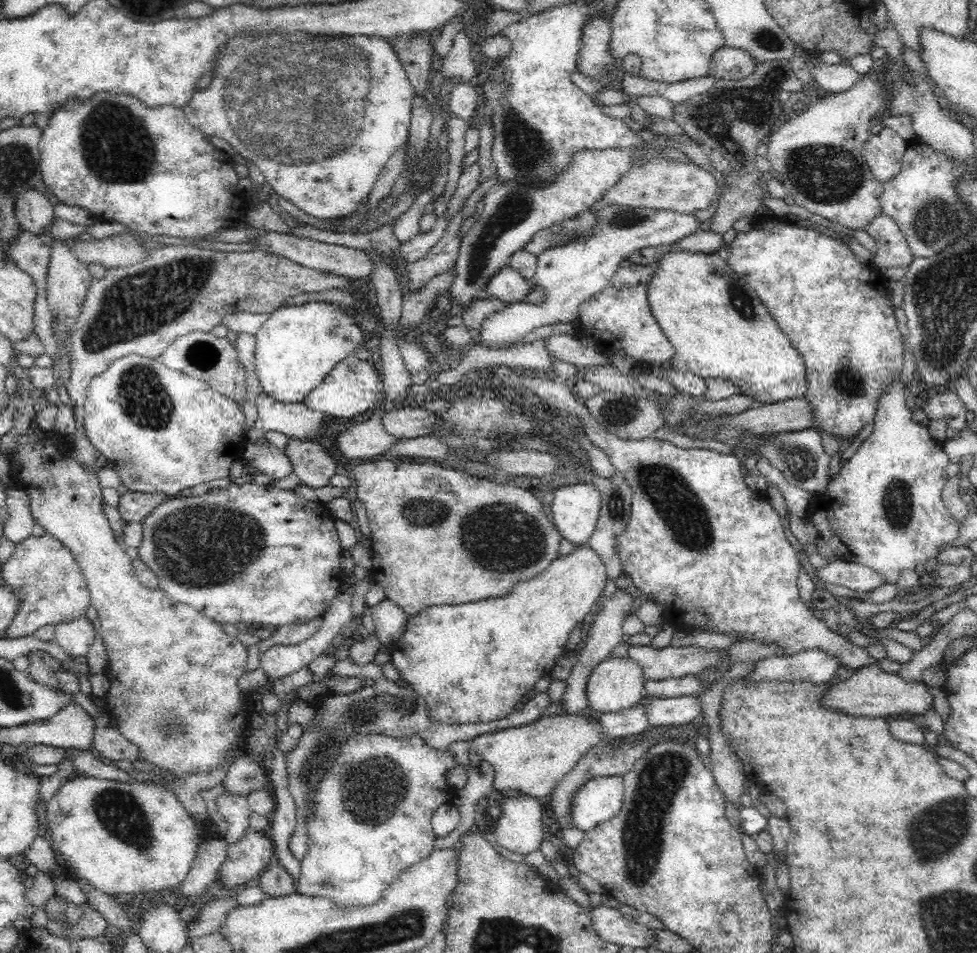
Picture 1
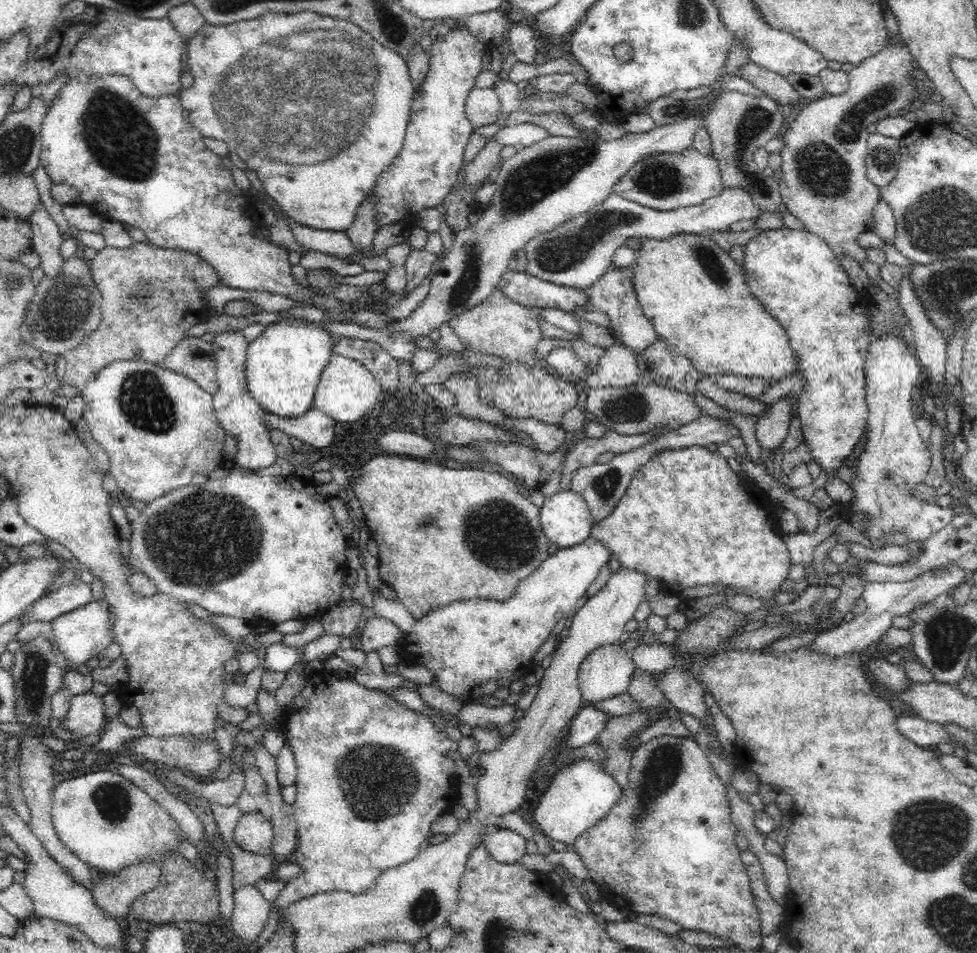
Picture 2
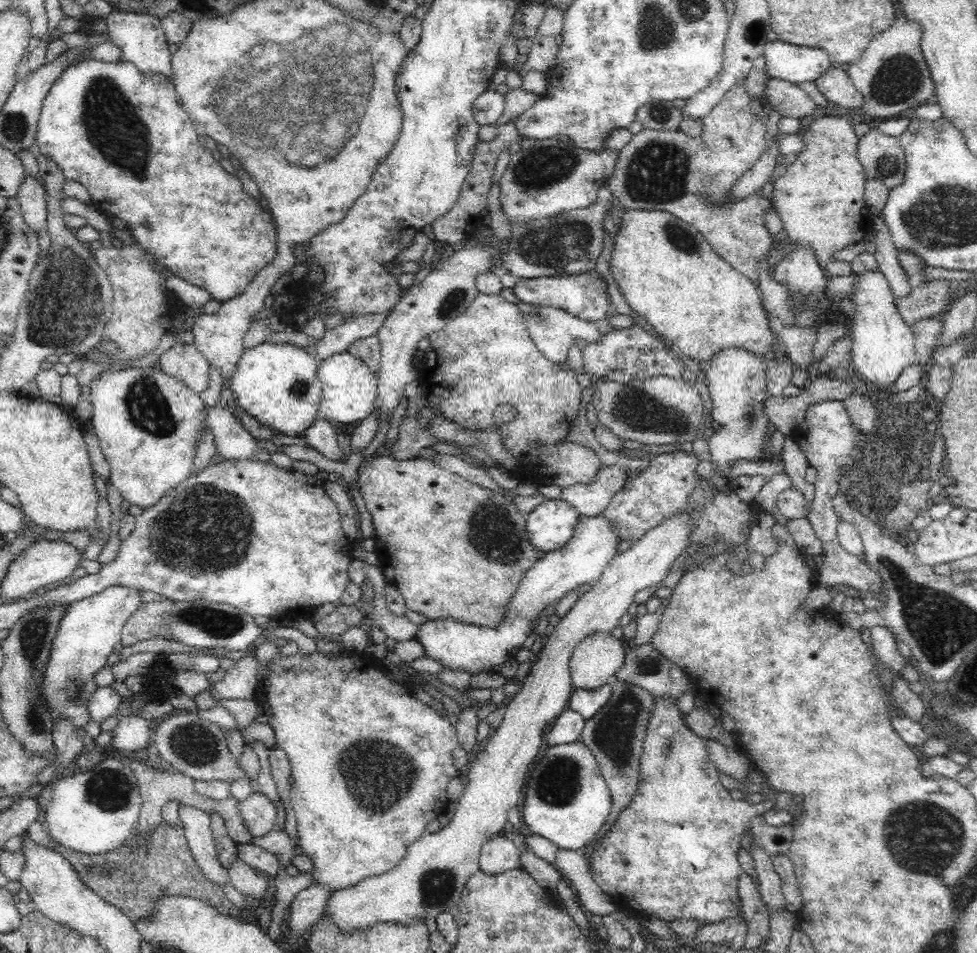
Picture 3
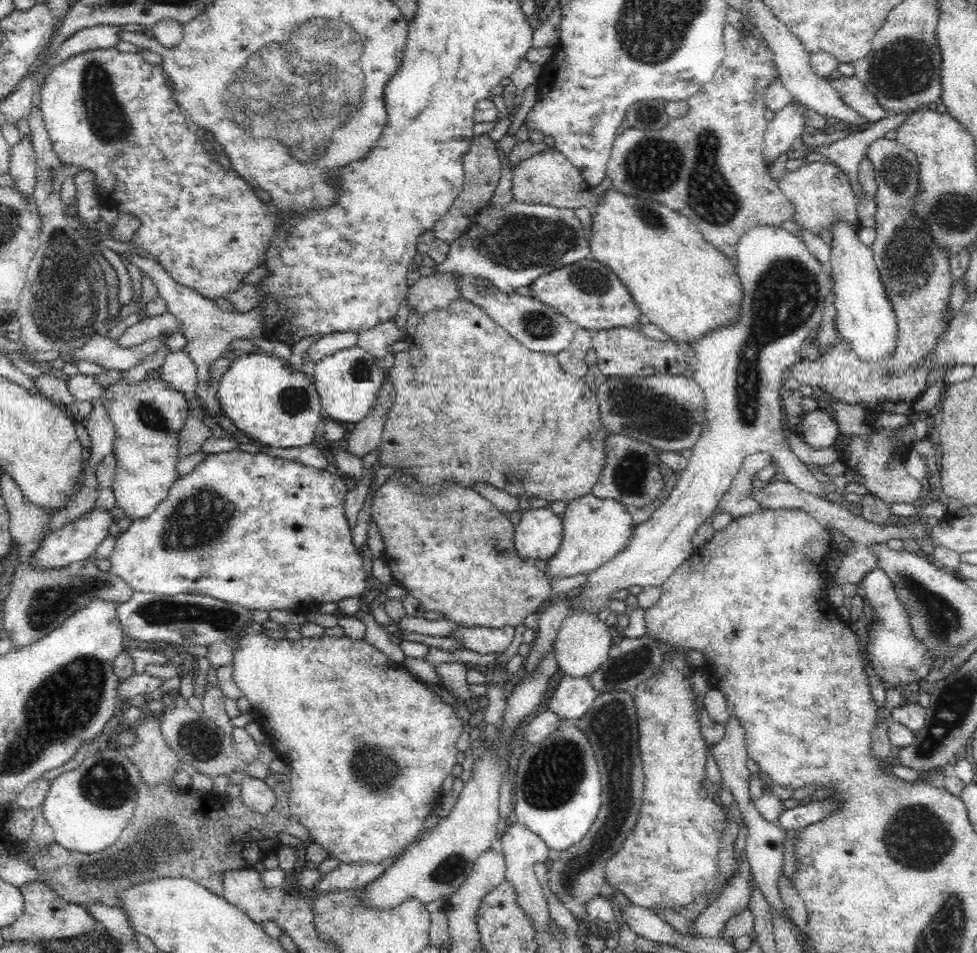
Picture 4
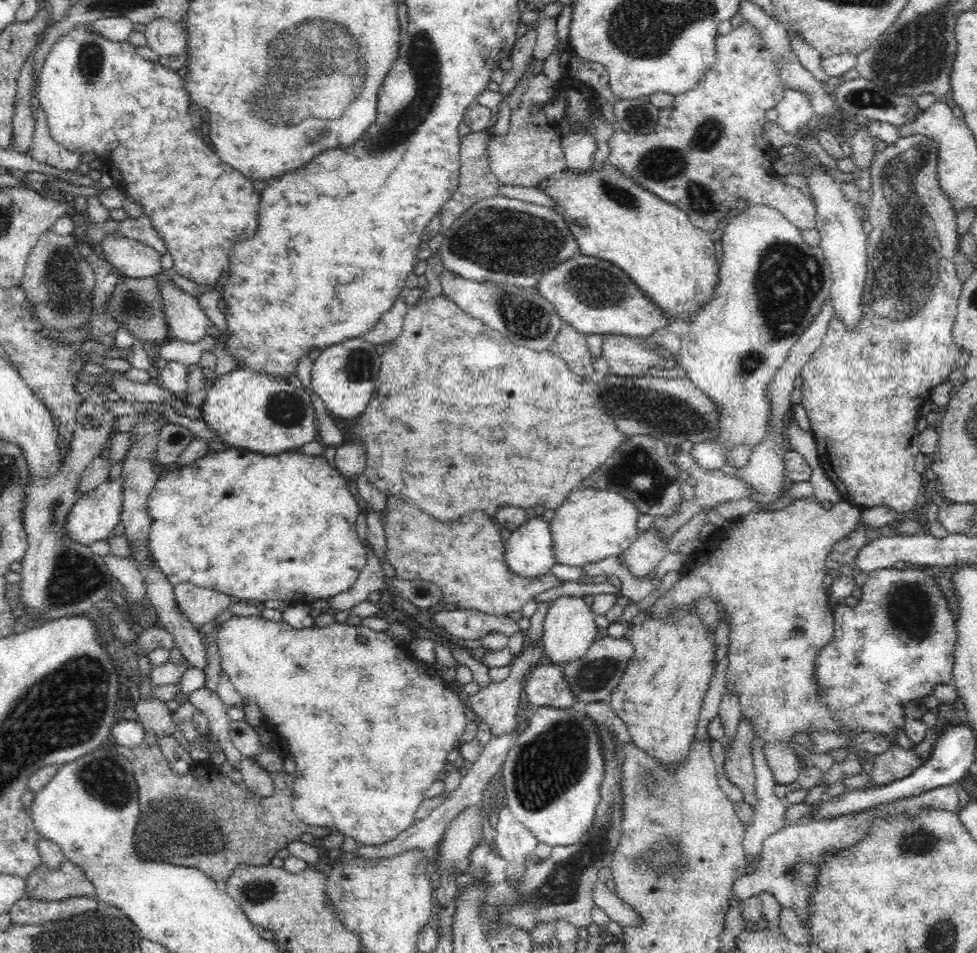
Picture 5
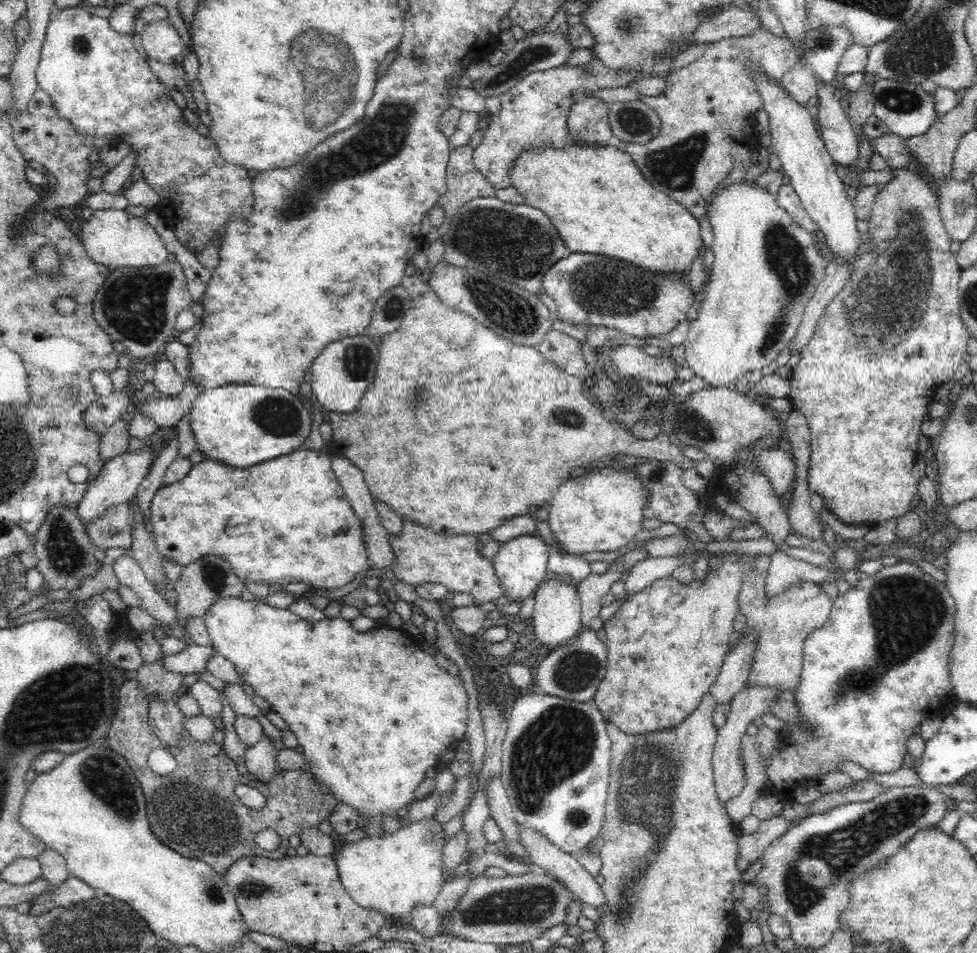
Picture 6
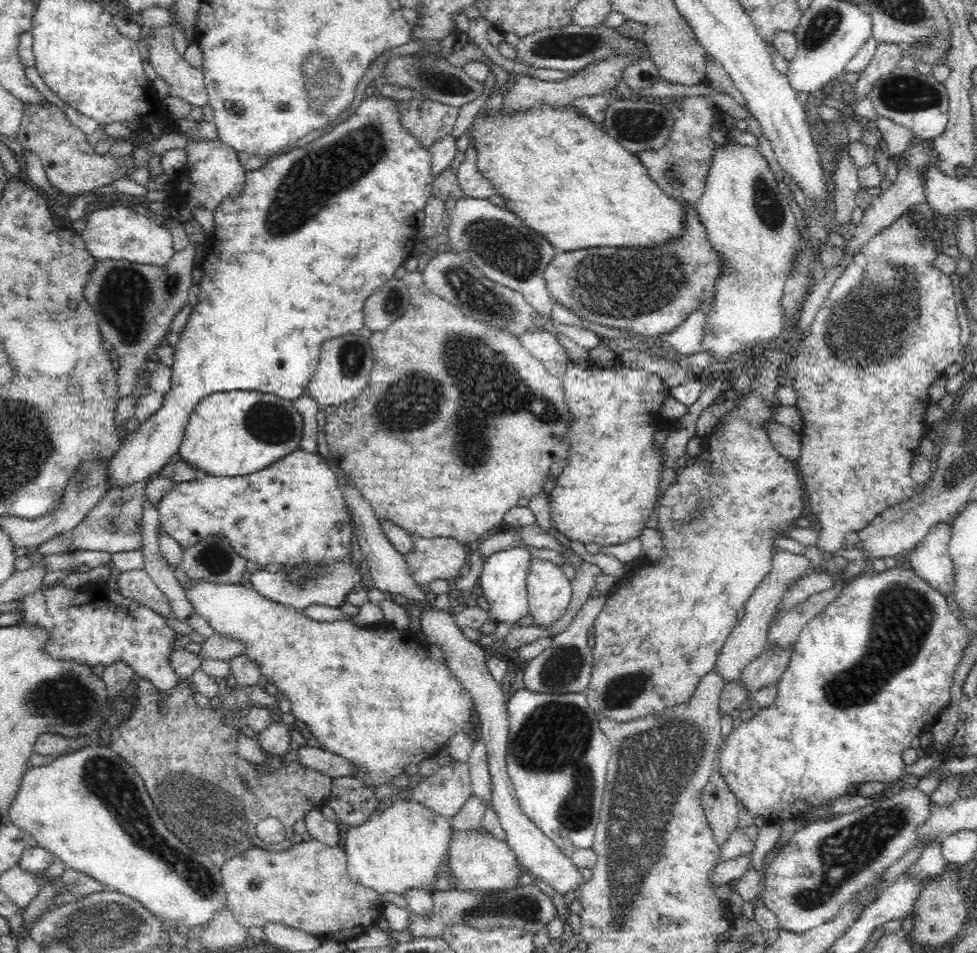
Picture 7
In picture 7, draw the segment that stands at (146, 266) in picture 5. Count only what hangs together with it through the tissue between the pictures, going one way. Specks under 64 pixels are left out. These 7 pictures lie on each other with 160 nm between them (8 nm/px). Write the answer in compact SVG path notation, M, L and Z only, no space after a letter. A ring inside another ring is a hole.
M126 204L106 206L87 214L85 228L81 232L83 244L96 261L130 261L143 265L162 266L172 257L173 239L164 226L150 217L134 212Z

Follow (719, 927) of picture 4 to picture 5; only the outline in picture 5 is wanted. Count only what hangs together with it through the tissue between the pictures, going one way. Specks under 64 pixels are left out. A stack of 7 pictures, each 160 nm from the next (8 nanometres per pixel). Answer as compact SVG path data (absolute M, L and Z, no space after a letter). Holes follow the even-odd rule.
M955 784L943 786L934 790L924 791L921 795L902 798L896 802L886 802L883 805L864 809L858 813L840 815L830 819L810 819L803 817L797 824L788 824L776 834L771 834L764 840L761 850L761 861L758 868L749 875L740 876L734 880L732 892L728 898L726 912L731 908L731 900L742 902L752 895L762 892L773 894L779 906L793 908L798 918L806 923L810 930L810 919L807 918L806 904L810 902L810 892L814 889L814 876L821 865L822 854L836 854L838 850L850 849L858 840L866 837L872 820L877 817L886 817L890 814L907 813L907 816L918 814L922 806L930 809L958 810L960 799Z

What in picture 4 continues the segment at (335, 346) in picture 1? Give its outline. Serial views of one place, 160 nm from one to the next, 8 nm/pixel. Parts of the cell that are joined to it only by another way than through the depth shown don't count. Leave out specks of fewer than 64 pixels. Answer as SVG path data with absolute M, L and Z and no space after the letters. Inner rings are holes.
M268 352L245 353L230 362L228 370L217 384L219 404L224 414L234 422L234 426L246 432L250 438L274 449L304 447L313 443L320 418L324 417L321 398L313 379L303 369L293 368L284 358L267 355Z

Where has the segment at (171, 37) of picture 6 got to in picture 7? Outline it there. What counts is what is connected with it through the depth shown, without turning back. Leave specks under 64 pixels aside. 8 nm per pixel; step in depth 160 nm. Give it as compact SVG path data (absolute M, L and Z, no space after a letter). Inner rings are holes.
M173 23L152 28L151 34L144 38L148 49L148 61L156 74L173 86L174 90L170 90L171 96L182 99L192 107L202 108L209 104L202 71L189 66L185 59L180 57L174 45L175 30Z

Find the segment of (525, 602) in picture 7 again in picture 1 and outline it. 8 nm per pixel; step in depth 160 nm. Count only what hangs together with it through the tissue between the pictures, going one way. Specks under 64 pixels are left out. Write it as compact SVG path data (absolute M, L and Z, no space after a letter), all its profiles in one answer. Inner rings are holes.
M552 484L554 524L572 544L586 544L599 520L602 496L592 484Z

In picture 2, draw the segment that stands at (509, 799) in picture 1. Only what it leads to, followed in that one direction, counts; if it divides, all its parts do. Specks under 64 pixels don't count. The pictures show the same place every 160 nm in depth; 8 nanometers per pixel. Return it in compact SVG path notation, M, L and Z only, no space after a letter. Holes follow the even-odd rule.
M509 828L496 829L483 840L483 845L490 851L494 860L502 864L514 864L527 853L527 840Z

